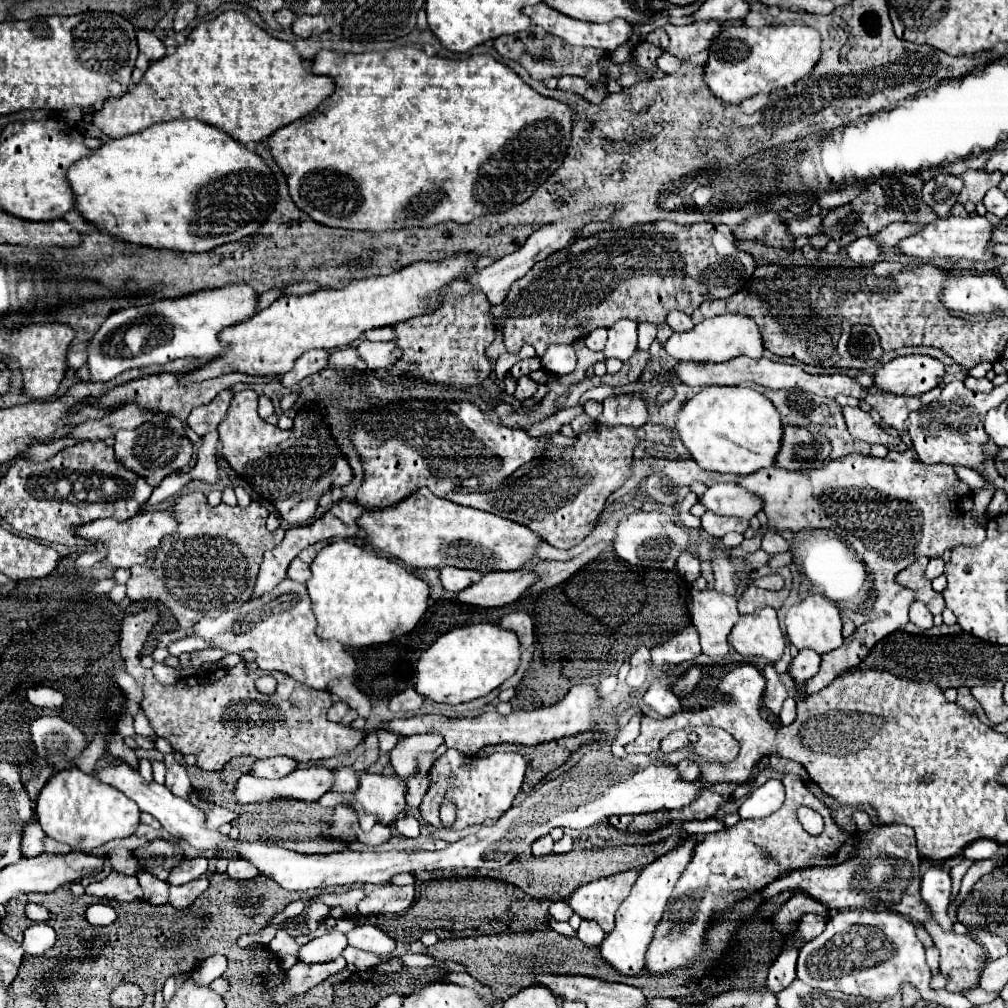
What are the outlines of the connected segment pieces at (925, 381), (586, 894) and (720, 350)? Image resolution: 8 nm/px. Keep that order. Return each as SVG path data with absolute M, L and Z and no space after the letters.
M905 355L873 373L873 385L883 393L921 395L941 383L943 363L927 355Z
M627 869L619 871L609 877L595 879L583 887L579 887L571 899L571 909L581 917L599 923L603 933L611 933L613 929L613 917L615 909L625 901L631 885L639 877L639 869Z
M725 313L725 315L717 315L711 319L705 319L703 323L695 325L691 331L683 331L683 333L673 333L665 343L663 349L679 361L729 361L733 357L739 355L747 355L747 357L763 357L763 341L759 335L759 329L755 325L755 321L751 317L745 315L737 315L737 313Z

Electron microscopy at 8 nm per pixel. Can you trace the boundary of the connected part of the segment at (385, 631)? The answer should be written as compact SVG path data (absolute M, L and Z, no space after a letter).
M335 541L321 549L321 553L311 563L311 579L307 581L307 591L313 603L313 615L317 619L317 637L335 639L345 647L371 647L379 643L389 643L405 633L409 633L427 611L429 585L409 573L395 561L389 561L373 551L365 551L349 541Z

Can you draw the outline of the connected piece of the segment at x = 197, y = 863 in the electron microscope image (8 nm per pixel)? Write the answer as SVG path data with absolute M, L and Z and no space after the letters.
M193 857L193 859L183 859L181 865L177 865L169 873L169 883L171 885L183 885L187 881L199 879L201 875L207 873L207 859L205 857Z

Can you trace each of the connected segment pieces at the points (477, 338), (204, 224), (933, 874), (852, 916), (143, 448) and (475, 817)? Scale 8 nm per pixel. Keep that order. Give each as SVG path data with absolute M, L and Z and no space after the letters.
M453 281L439 293L439 307L431 313L411 317L399 325L391 325L395 331L395 345L401 347L403 355L387 371L391 377L425 379L443 387L467 389L487 379L491 363L485 357L485 349L495 339L495 325L489 315L487 297L469 285L467 281Z
M197 119L155 123L141 133L109 139L93 155L77 161L67 171L67 179L75 191L77 211L95 227L103 227L129 243L189 253L205 253L253 235L277 203L277 179L265 161L243 143L231 139L229 133Z
M929 867L921 879L921 897L929 905L933 917L939 921L944 931L951 931L953 923L947 915L951 893L951 877L941 867Z
M843 909L827 921L827 927L819 937L813 937L799 949L797 979L823 991L843 991L849 995L863 995L883 1001L887 997L893 997L905 981L913 983L923 993L923 989L929 987L931 971L925 963L925 949L915 935L915 925L909 919L895 911Z
M155 415L151 421L139 425L131 431L119 431L115 435L115 459L121 461L127 469L133 469L135 473L143 475L149 485L157 487L161 479L169 473L179 471L185 467L193 455L193 445L183 433L183 425L175 417Z
M449 749L443 757L435 761L431 773L429 795L421 805L421 821L441 827L439 807L445 799L453 801L457 807L457 817L453 829L461 831L471 825L481 825L485 821L497 821L515 801L521 791L523 777L527 771L527 761L517 753L493 753L489 757L465 757L455 749Z

